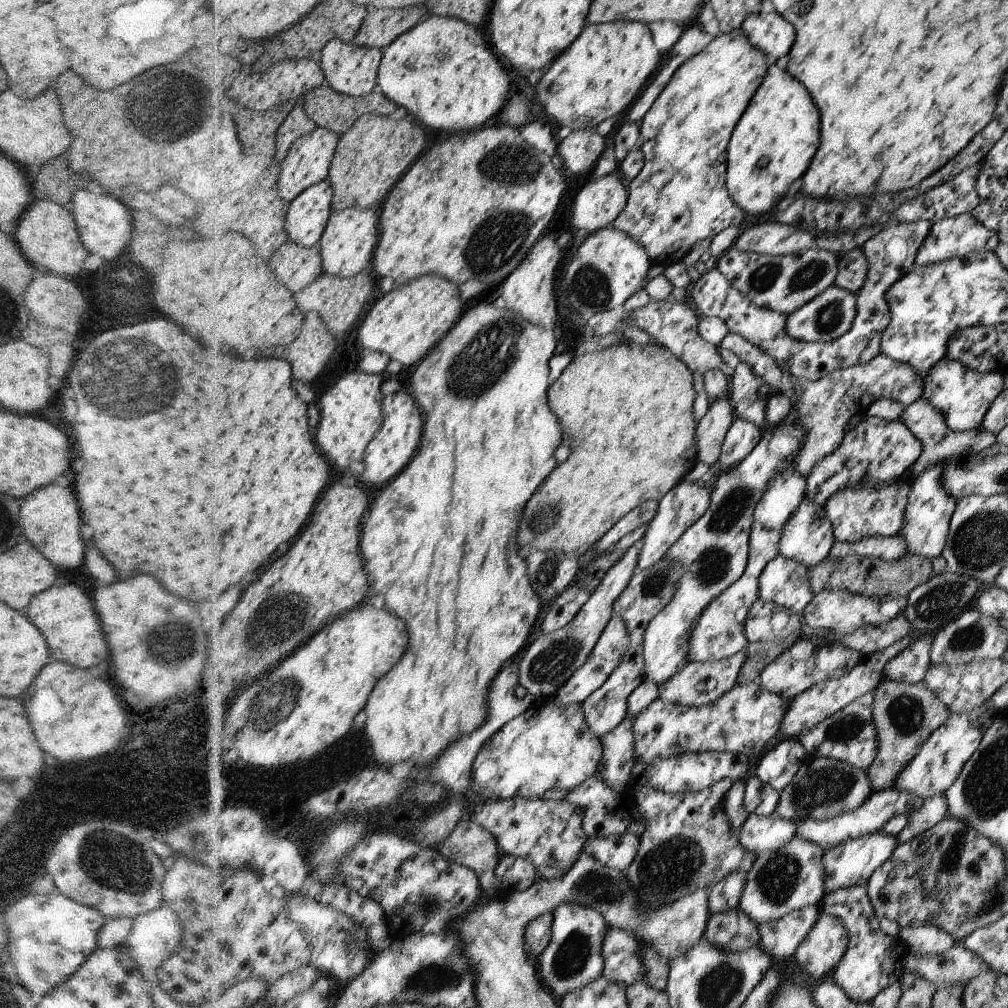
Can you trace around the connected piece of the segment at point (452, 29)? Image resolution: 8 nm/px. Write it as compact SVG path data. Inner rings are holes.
M431 14L384 51L379 75L384 92L434 130L476 130L502 110L510 92L508 74L482 34L478 44L478 30L456 17Z

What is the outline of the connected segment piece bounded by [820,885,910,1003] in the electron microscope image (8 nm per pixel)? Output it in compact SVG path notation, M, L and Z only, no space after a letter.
M866 886L835 890L826 894L820 905L824 912L843 921L849 933L848 950L832 972L833 981L844 990L850 1000L870 1003L882 989L900 980L905 972L909 948L899 936L887 935L880 928L880 919L870 902Z

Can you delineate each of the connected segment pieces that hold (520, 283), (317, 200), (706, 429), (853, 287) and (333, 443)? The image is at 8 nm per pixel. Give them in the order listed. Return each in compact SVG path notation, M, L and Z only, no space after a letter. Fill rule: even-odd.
M547 233L538 239L529 254L522 260L520 266L508 276L502 284L500 296L504 299L506 307L518 311L526 320L534 320L534 324L552 327L556 318L556 296L554 296L554 270L560 264L560 248L556 238Z
M330 178L310 187L293 203L287 216L292 240L303 247L321 242L333 216L335 190Z
M730 398L710 402L709 409L697 425L697 460L718 469L721 446L736 419Z
M856 246L839 256L840 272L836 284L850 292L857 293L865 283L869 264L861 246Z
M363 370L347 374L326 395L321 405L321 421L317 432L317 445L338 468L346 470L354 462L367 458L369 446L385 426L385 395L382 385L387 375L373 375Z

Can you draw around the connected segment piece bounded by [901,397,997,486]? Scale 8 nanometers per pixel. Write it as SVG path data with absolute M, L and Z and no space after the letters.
M924 397L905 407L905 410L901 414L901 421L916 436L922 449L918 460L905 472L911 478L911 486L920 475L936 465L944 464L953 457L962 458L968 454L979 453L981 450L997 442L995 435L982 427L976 430L962 432L950 430L949 426L945 423L945 418L942 416L942 413L937 408L934 408Z

